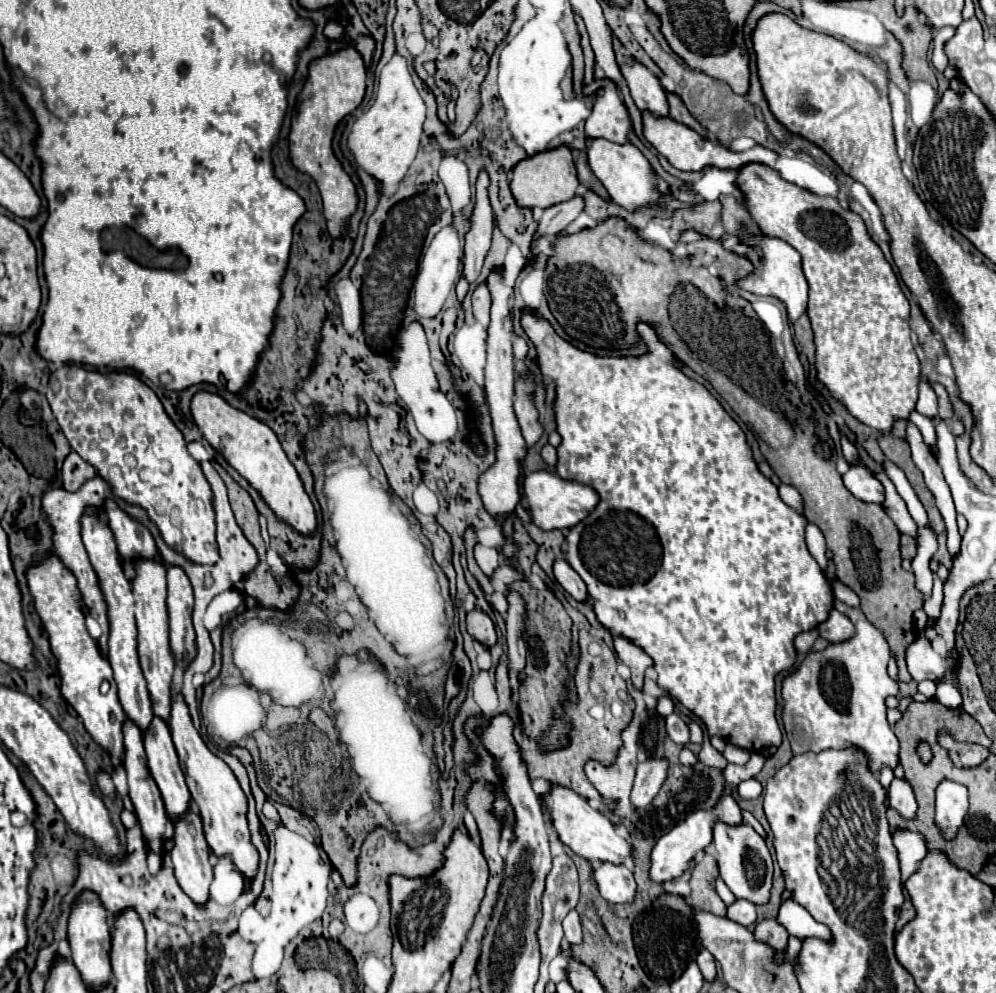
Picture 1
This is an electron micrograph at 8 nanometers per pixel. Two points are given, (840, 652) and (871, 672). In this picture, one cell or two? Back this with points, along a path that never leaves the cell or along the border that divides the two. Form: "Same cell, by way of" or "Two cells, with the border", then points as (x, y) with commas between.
Same cell, by way of (851, 668)

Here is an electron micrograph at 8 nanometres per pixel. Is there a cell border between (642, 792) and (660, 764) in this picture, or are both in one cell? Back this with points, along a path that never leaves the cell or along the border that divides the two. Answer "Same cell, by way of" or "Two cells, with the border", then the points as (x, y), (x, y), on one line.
Same cell, by way of (651, 778)

